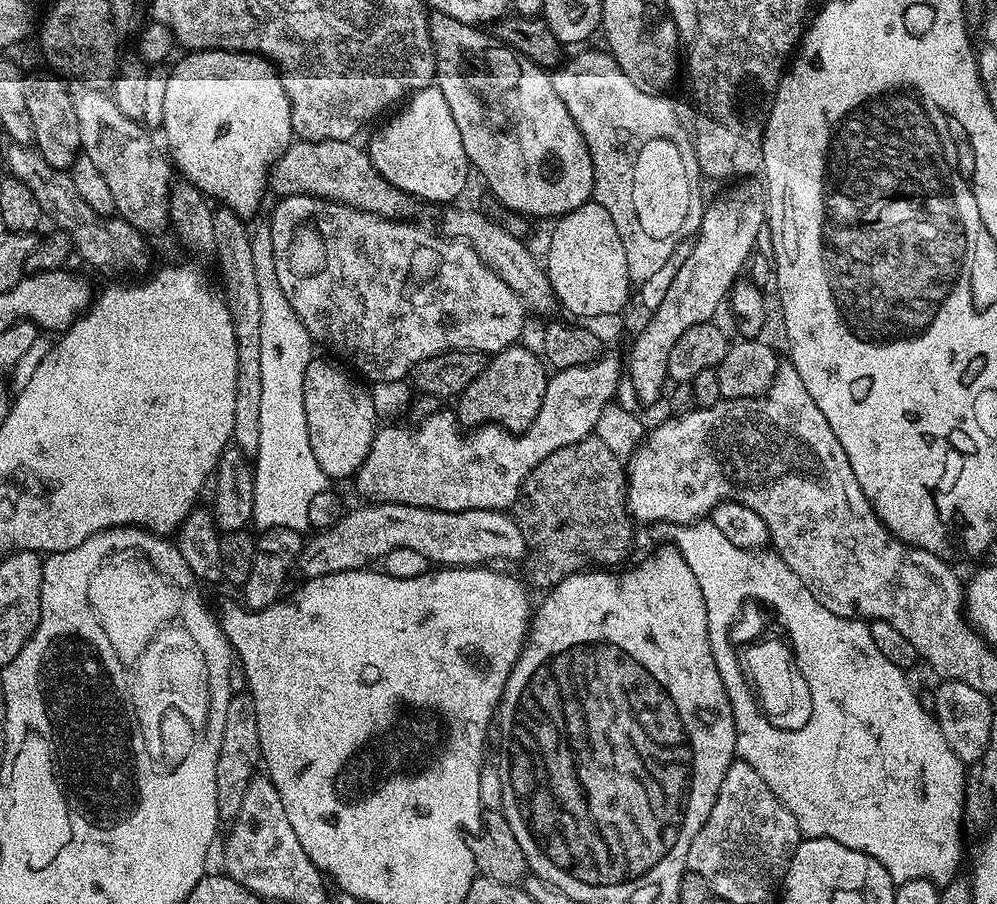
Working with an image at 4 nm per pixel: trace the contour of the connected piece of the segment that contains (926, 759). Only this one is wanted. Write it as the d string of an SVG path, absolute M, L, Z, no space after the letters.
M710 522L669 524L666 532L672 535L671 543L686 566L690 566L694 578L698 578L706 602L710 650L716 653L714 662L718 670L726 670L728 666L736 668L739 663L727 652L727 645L729 629L740 612L749 602L767 600L784 610L783 621L797 639L796 653L802 661L806 683L812 684L815 715L811 723L802 725L800 730L777 732L754 712L736 724L737 757L754 766L762 782L774 790L778 802L794 814L801 837L813 840L825 836L842 842L842 846L865 852L886 869L897 886L919 879L947 885L957 875L956 867L960 864L966 765L950 750L935 715L924 712L904 677L907 676L905 669L896 668L894 662L886 662L886 658L878 654L863 623L832 616L775 551L757 554L731 545Z

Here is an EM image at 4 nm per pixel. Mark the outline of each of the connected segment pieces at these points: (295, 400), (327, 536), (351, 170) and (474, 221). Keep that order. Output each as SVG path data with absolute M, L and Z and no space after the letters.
M283 303L263 305L264 313L260 323L262 338L262 434L258 450L254 455L254 506L251 523L257 524L260 530L285 528L301 534L309 531L307 515L312 497L312 458L314 450L310 448L310 434L306 430L306 410L304 409L304 371L314 358L313 345L303 331L280 332L280 323L286 316Z
M375 504L373 506L364 506L364 507L368 507L368 508L356 508L353 510L353 512L350 512L350 510L345 511L343 513L343 516L337 522L336 525L334 525L332 528L326 529L324 531L317 531L315 533L315 535L312 536L312 537L314 537L313 540L310 541L309 544L307 541L307 543L305 543L303 545L303 547L301 547L300 559L298 561L298 572L301 572L301 574L302 574L301 577L311 578L313 576L325 576L326 574L334 574L335 572L354 572L357 570L364 570L364 569L367 569L369 567L369 565L371 565L371 564L368 564L371 562L371 560L379 561L381 558L388 555L388 553L390 553L390 551L401 549L402 547L406 547L407 549L415 550L417 553L422 554L423 557L428 560L429 565L432 565L432 566L492 566L497 563L495 560L520 560L523 558L523 556L525 559L525 557L527 557L529 555L528 544L524 540L524 535L522 534L522 530L520 529L520 527L517 526L516 521L512 519L511 515L509 515L509 513L504 510L497 510L495 508L475 508L474 510L462 510L461 512L438 512L436 510L430 510L429 508L418 508L416 506L406 506L405 504Z
M301 140L288 145L268 174L268 188L276 191L277 197L317 196L320 200L335 200L361 208L376 216L396 218L401 215L402 194L390 182L378 174L367 151L352 140Z
M452 210L450 212L448 228L446 228L447 235L467 240L472 249L486 262L486 266L494 270L494 274L498 274L498 278L502 278L502 282L506 282L506 286L510 286L510 290L514 290L514 294L518 294L531 311L533 308L536 312L544 312L551 304L554 304L551 284L545 269L539 263L536 265L535 258L524 249L523 242L514 233L491 224L486 217L482 216L481 211Z

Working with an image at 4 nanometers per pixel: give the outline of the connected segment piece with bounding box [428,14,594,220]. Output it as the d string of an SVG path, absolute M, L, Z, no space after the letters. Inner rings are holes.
M432 14L428 17L428 29L436 51L435 87L442 90L442 95L446 97L446 103L450 106L450 114L454 114L454 123L458 125L458 134L462 134L462 146L466 150L469 165L485 179L487 191L491 195L496 195L497 202L502 207L517 212L520 216L537 216L538 219L544 220L547 216L559 218L568 215L571 211L578 210L584 203L591 201L593 199L594 166L590 158L590 150L586 146L574 118L570 118L570 110L566 110L562 98L558 98L551 75L545 69L537 66L530 58L518 55L514 49L507 48L503 42L492 35L491 31L481 30L477 25L463 24L443 14Z

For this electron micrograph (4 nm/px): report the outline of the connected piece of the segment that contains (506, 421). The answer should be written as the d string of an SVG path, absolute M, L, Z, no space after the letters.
M520 347L504 348L495 353L485 363L482 374L478 374L478 378L474 378L474 382L470 382L470 386L466 386L466 390L458 397L457 404L460 405L455 405L454 411L465 425L498 424L517 434L532 425L540 413L550 372L537 353L536 357L530 349Z

